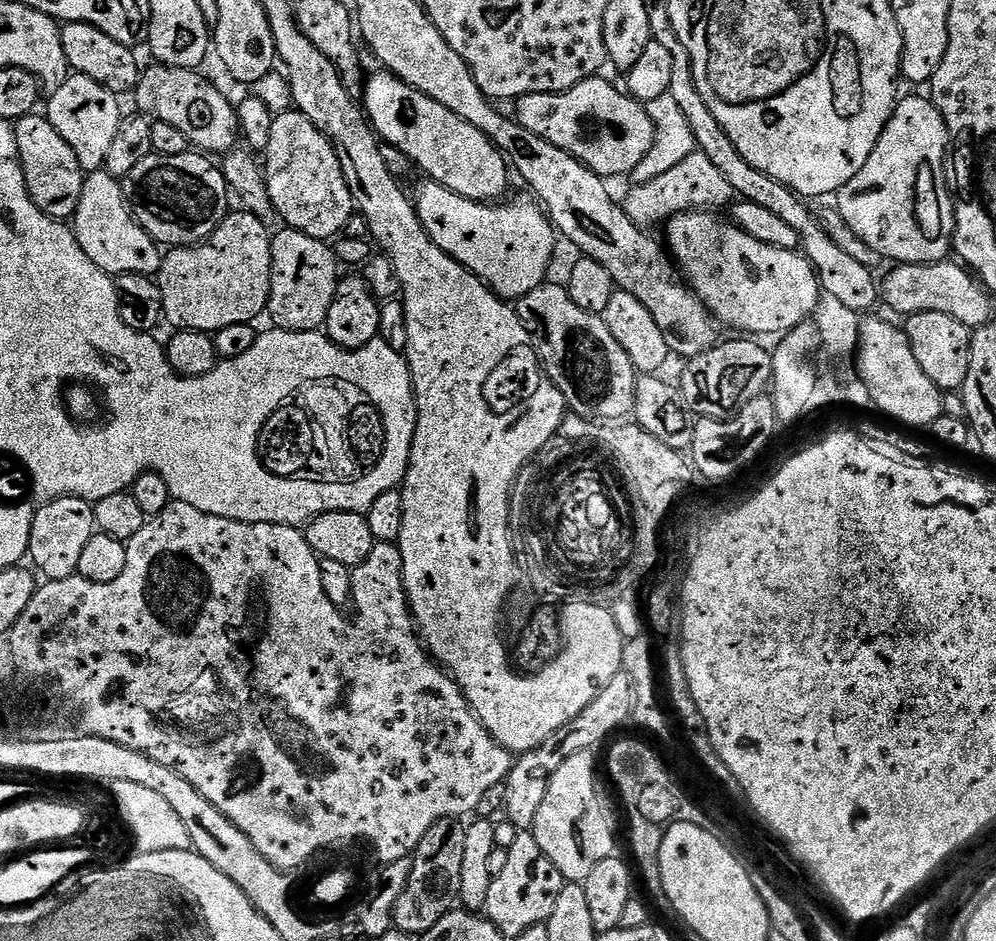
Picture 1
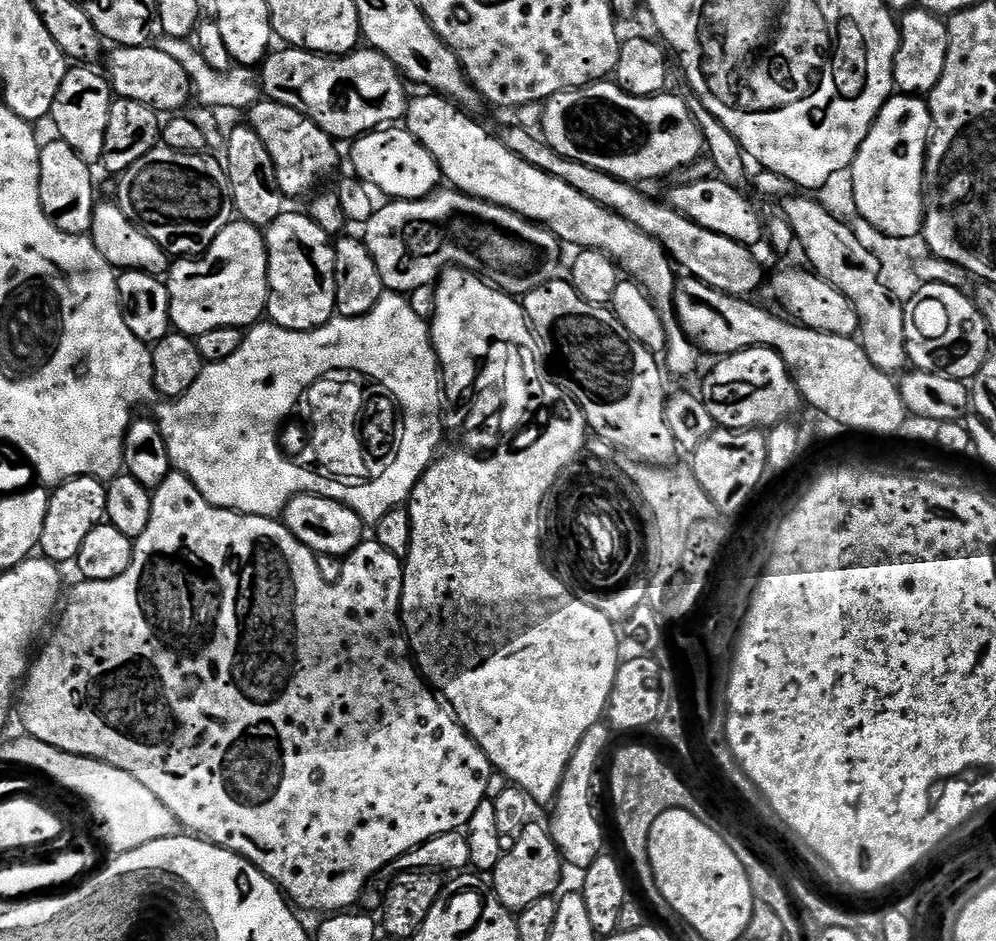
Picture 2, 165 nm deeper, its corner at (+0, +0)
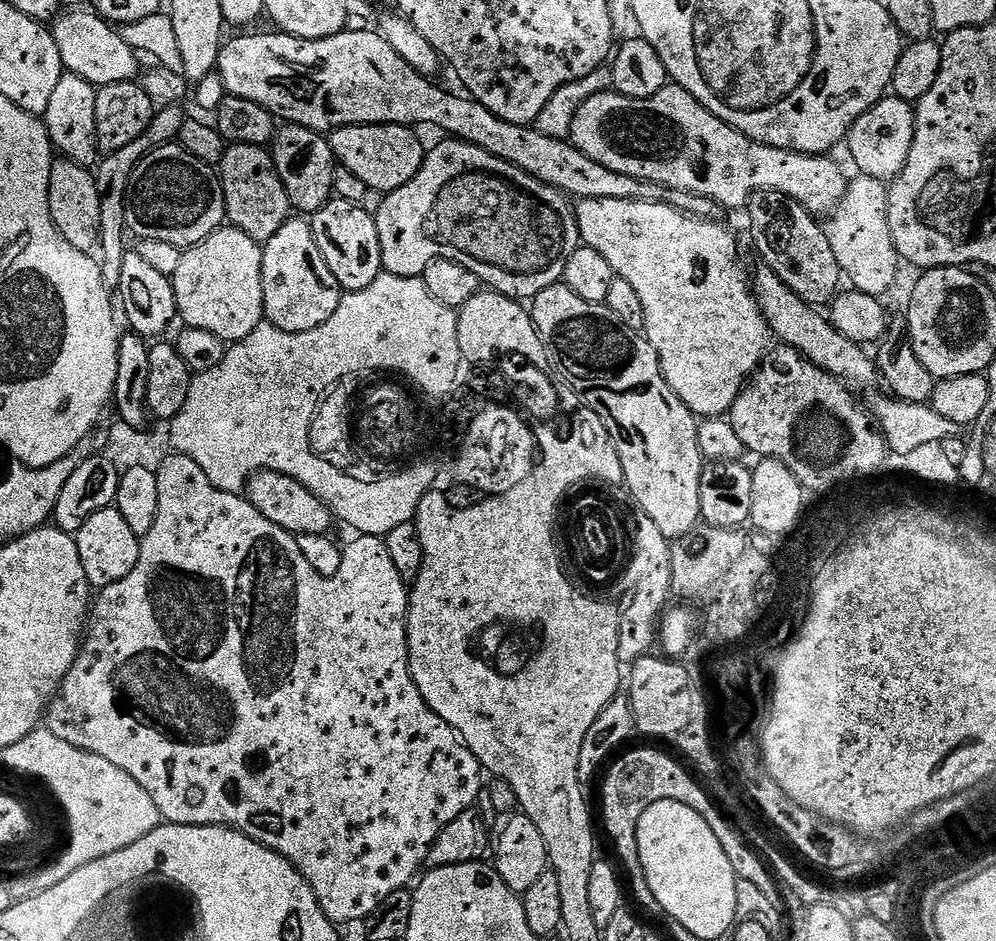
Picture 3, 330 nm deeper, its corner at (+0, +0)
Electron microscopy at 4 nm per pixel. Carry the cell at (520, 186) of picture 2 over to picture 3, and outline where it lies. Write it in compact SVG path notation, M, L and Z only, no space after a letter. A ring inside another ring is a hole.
M590 198L589 200L579 201L575 205L575 209L583 247L598 250L598 254L602 254L602 258L606 258L606 262L610 262L613 273L619 279L630 282L630 286L634 286L638 299L642 301L642 310L644 311L643 335L648 337L658 354L660 369L670 386L670 390L674 390L674 394L678 394L678 398L682 398L684 405L697 418L723 417L725 414L731 413L738 394L744 389L744 385L748 383L756 369L760 367L770 348L770 343L768 344L768 340L770 341L768 322L762 314L760 305L756 302L750 283L750 272L744 269L744 264L740 261L740 248L736 245L735 238L716 220L698 220L695 216L686 216L678 209L659 202L619 200L618 198L602 198L601 200Z

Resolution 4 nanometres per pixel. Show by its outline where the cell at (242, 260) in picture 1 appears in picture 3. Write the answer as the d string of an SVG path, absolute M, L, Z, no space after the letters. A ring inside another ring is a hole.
M221 226L201 244L195 244L180 257L180 265L172 275L172 289L176 295L176 310L179 319L190 328L206 330L225 342L246 338L265 319L264 287L262 286L262 258L264 253L257 241L231 226Z

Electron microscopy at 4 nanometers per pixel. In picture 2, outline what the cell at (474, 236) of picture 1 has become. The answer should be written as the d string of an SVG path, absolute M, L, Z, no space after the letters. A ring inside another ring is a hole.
M385 126L375 132L365 132L363 136L351 141L352 168L351 170L368 186L378 191L384 198L392 200L421 200L432 195L441 187L442 177L438 162L410 134L404 126Z

